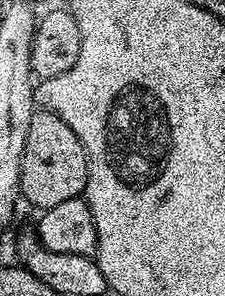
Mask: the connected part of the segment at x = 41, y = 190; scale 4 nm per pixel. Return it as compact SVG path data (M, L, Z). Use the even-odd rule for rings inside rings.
M36 109L33 120L29 120L29 133L25 135L25 152L21 156L21 176L19 177L19 193L22 201L36 206L36 211L42 212L49 208L57 208L57 204L65 204L65 200L80 197L87 188L87 153L77 140L77 132L61 120L51 110Z

